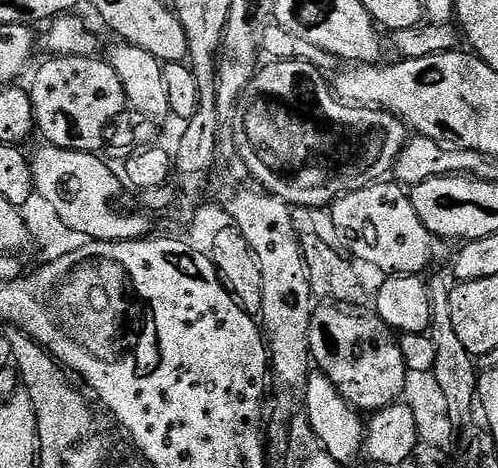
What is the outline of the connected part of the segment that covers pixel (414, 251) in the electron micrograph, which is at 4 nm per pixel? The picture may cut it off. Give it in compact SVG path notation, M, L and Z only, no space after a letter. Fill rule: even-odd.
M374 181L358 191L346 191L331 204L331 214L335 221L335 229L339 229L341 242L347 248L348 254L354 260L362 259L373 267L385 271L389 275L421 275L432 263L437 263L444 257L443 240L433 235L423 221L419 221L419 213L415 213L410 192L396 181Z

